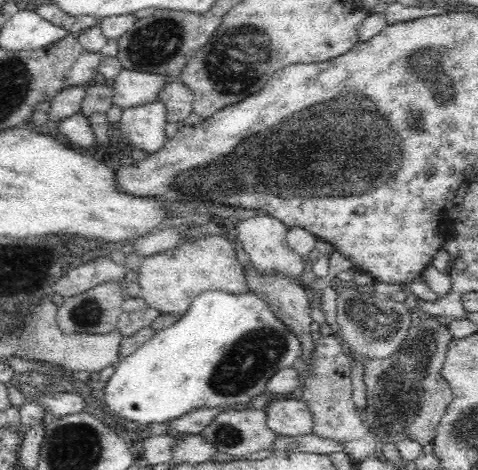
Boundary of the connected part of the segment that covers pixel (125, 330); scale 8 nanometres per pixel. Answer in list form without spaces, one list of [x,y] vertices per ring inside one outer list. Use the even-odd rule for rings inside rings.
[[[125,297],[122,303],[122,313],[116,323],[116,330],[122,337],[136,333],[140,328],[148,328],[159,316],[159,311],[148,307],[142,297]]]

